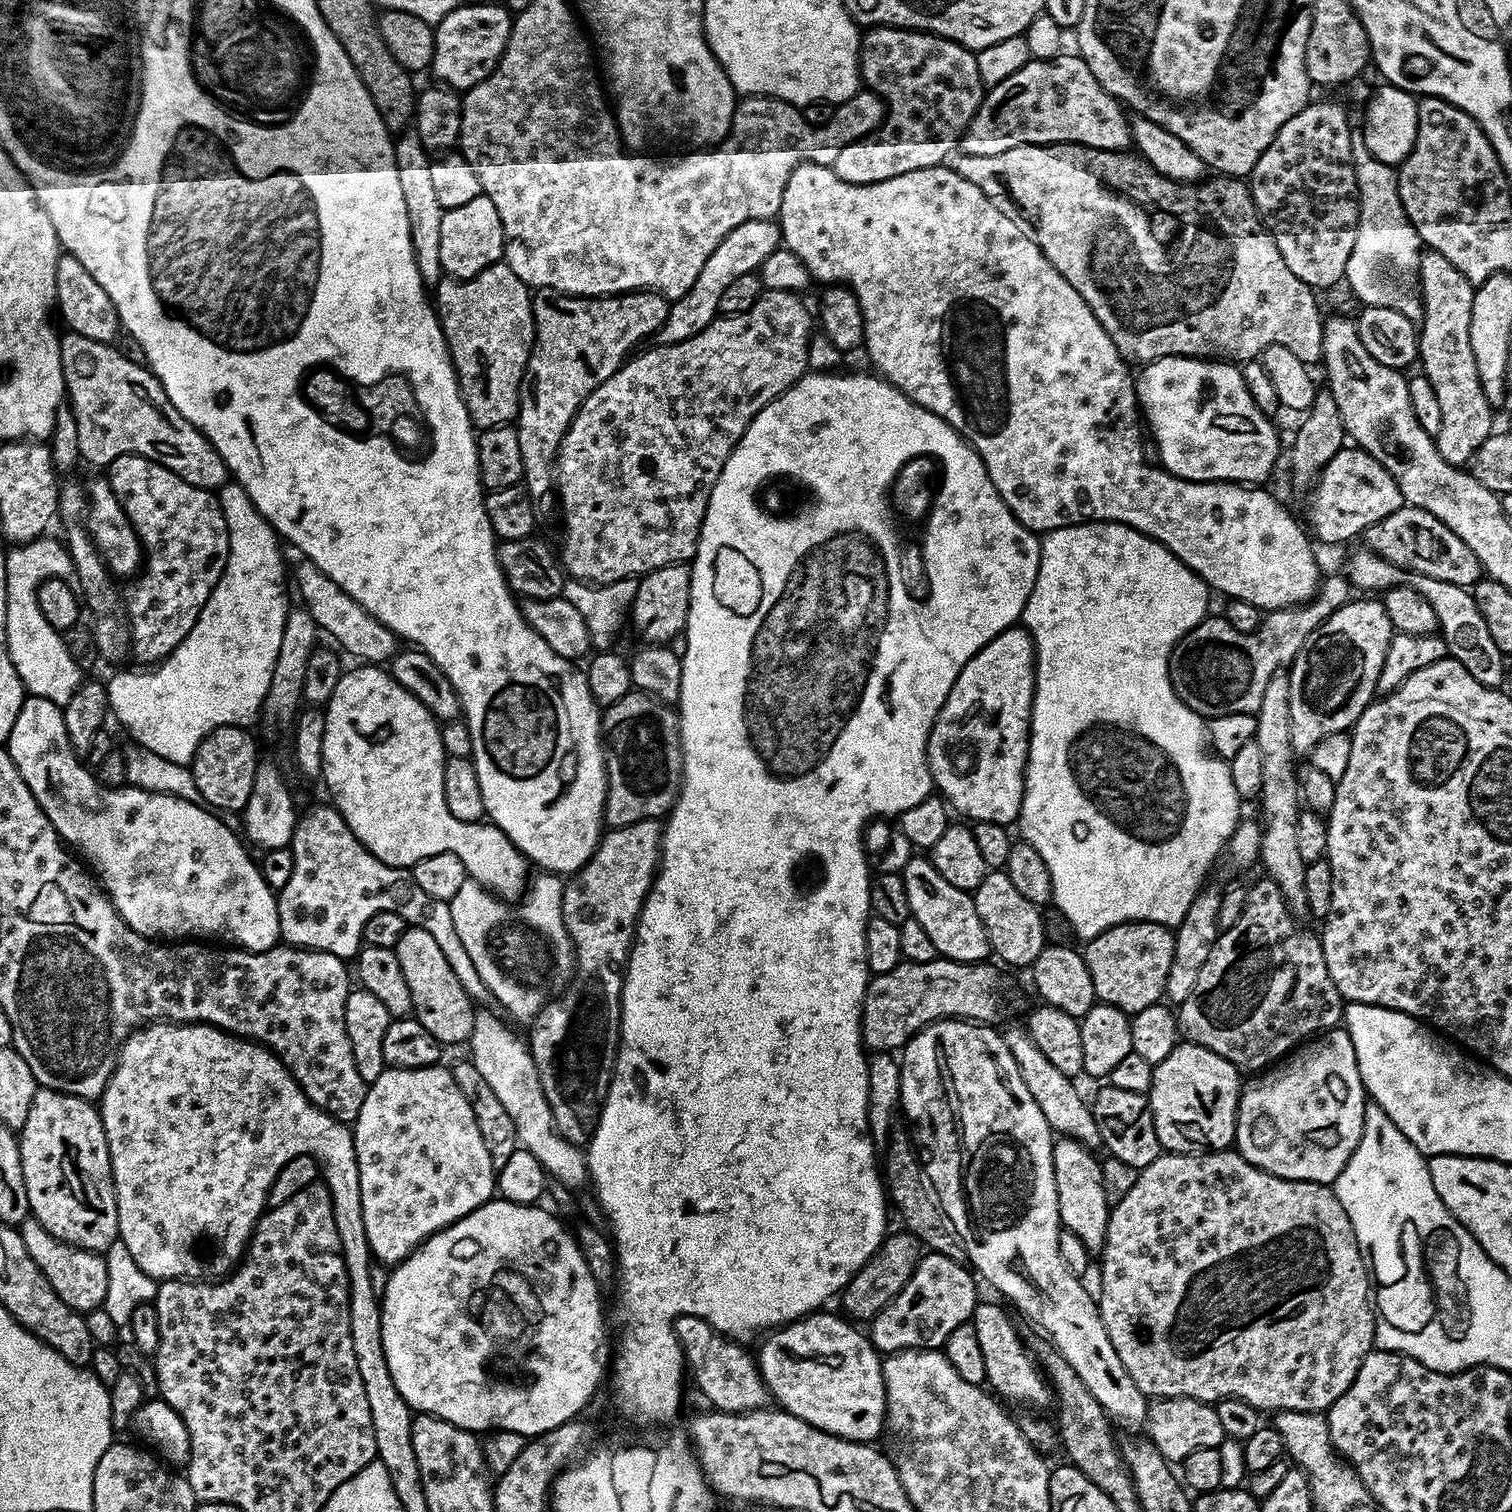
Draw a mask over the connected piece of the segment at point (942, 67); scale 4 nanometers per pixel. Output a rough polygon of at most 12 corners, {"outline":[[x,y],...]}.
{"outline":[[875,25],[863,85],[884,123],[830,165],[873,184],[939,167],[984,99],[977,55]]}

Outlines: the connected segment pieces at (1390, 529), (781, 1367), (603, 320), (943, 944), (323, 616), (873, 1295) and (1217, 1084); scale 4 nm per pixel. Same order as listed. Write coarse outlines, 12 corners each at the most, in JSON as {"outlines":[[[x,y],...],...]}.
{"outlines":[[[1405,506],[1364,531],[1383,560],[1467,589],[1482,579],[1450,526]],[[843,1315],[769,1331],[783,1411],[844,1440],[883,1433],[881,1353]],[[651,290],[532,297],[515,425],[554,516],[576,411],[668,320]],[[924,854],[902,871],[911,919],[937,953],[989,959],[971,895]],[[304,558],[294,570],[321,633],[372,666],[398,637]],[[893,1231],[839,1293],[839,1311],[871,1322],[910,1282],[922,1245]],[[1177,1043],[1147,1092],[1161,1149],[1223,1152],[1241,1073]]]}

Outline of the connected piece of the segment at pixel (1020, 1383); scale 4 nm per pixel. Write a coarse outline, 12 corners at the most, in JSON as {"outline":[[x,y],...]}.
{"outline":[[980,1302],[970,1322],[987,1387],[1036,1408],[1051,1387],[1011,1318]]}

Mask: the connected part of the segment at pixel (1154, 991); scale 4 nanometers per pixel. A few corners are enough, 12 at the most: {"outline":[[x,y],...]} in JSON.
{"outline":[[1115,924],[1082,955],[1099,1003],[1161,1003],[1171,928]]}

